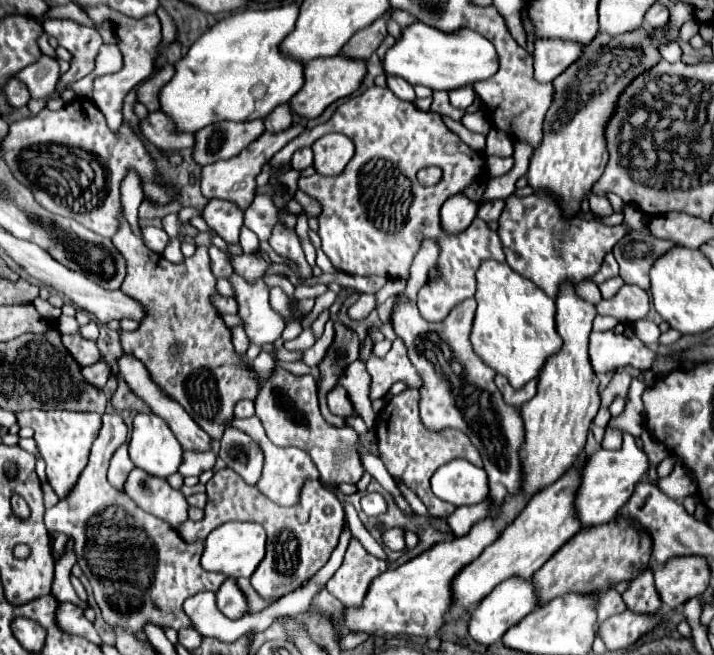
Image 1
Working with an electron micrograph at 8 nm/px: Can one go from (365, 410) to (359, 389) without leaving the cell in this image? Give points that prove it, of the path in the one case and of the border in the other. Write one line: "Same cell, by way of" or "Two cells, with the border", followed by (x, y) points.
Same cell, by way of (361, 400)

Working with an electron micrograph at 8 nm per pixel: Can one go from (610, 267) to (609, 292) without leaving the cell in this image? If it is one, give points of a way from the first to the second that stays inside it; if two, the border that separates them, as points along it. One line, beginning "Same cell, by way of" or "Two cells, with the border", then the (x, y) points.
Two cells, with the border (598, 285), (602, 284), (603, 282), (605, 282), (605, 280), (608, 280), (609, 278), (620, 276)

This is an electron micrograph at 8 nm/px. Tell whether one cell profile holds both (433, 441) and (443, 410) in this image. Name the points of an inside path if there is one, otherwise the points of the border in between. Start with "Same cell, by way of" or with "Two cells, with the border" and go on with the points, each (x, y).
Two cells, with the border (419, 389), (420, 417), (423, 424), (429, 430), (437, 431), (443, 428), (462, 430), (481, 453), (484, 467)

